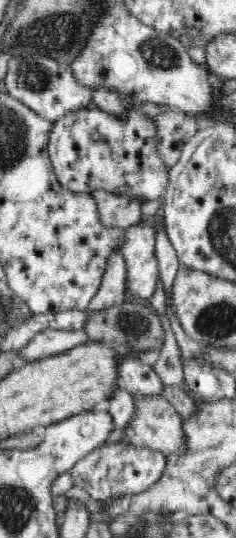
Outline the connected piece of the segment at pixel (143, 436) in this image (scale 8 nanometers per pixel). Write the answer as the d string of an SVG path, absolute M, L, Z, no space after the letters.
M136 393L134 398L134 413L126 425L126 447L152 448L154 451L162 452L165 456L174 452L184 452L184 437L182 427L179 426L179 414L174 405L162 394Z

